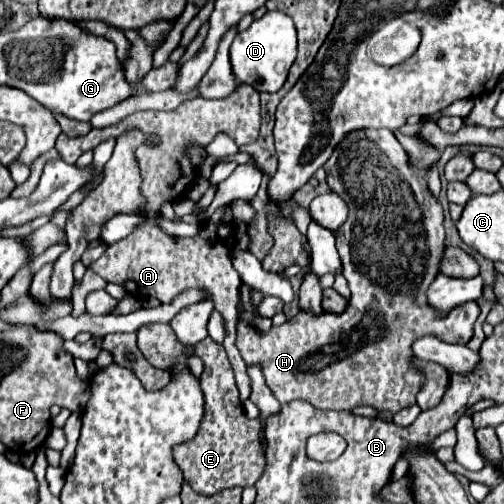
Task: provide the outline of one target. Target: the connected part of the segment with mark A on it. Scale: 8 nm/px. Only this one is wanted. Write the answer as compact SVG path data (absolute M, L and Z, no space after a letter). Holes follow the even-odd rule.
M144 223L134 233L116 241L106 249L106 253L90 263L90 269L98 273L108 283L118 283L128 289L128 293L136 297L158 297L162 303L170 303L174 297L188 289L204 289L206 299L214 303L216 311L224 317L226 336L224 349L228 351L228 359L234 369L236 385L240 391L240 401L250 397L250 379L246 375L246 365L236 349L236 303L239 302L240 277L230 263L230 249L234 239L234 229L222 223L204 223L200 233L194 239L182 239L162 233L152 223ZM118 259L118 261L114 261Z

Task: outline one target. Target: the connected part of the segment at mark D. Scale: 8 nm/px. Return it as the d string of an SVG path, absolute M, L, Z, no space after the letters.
M266 11L260 19L254 19L252 25L238 33L230 47L230 63L236 79L240 83L256 87L256 91L276 93L288 75L290 65L296 59L296 27L288 15L282 11Z

